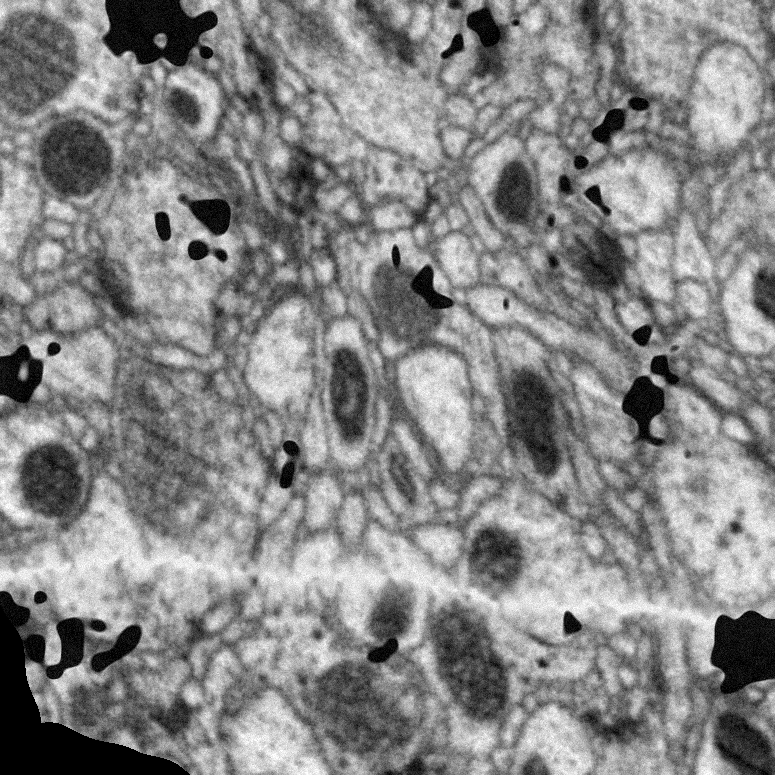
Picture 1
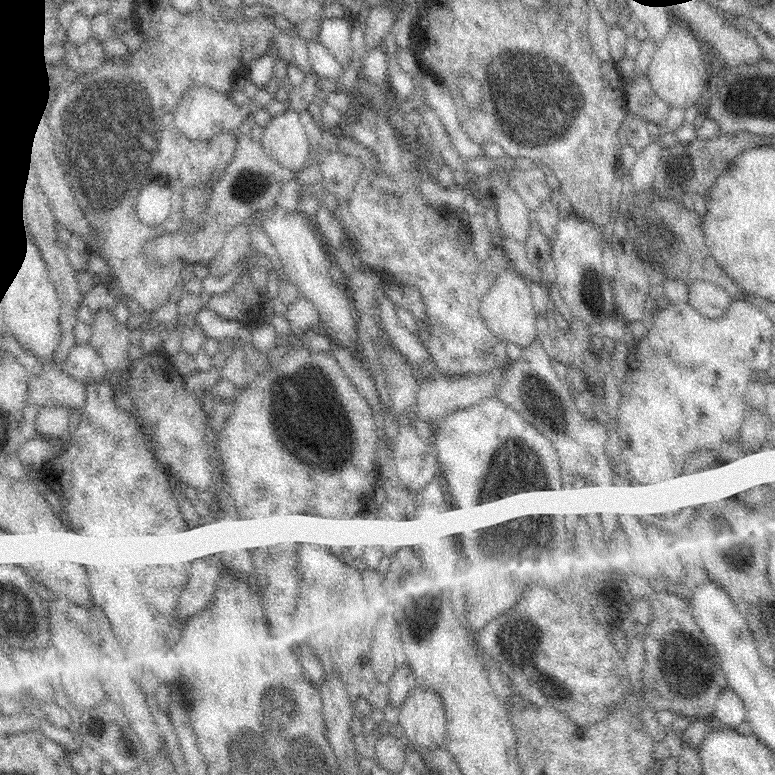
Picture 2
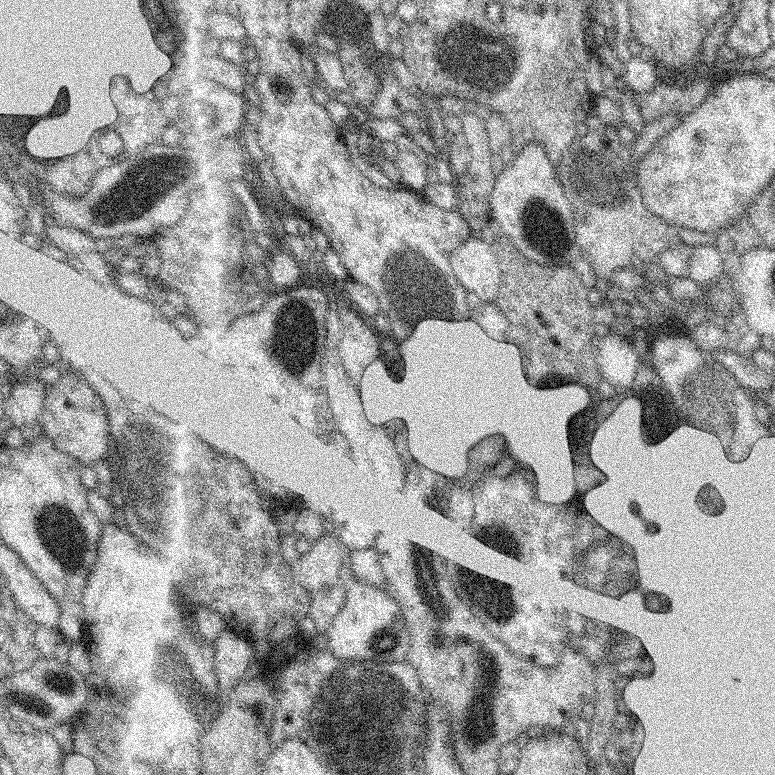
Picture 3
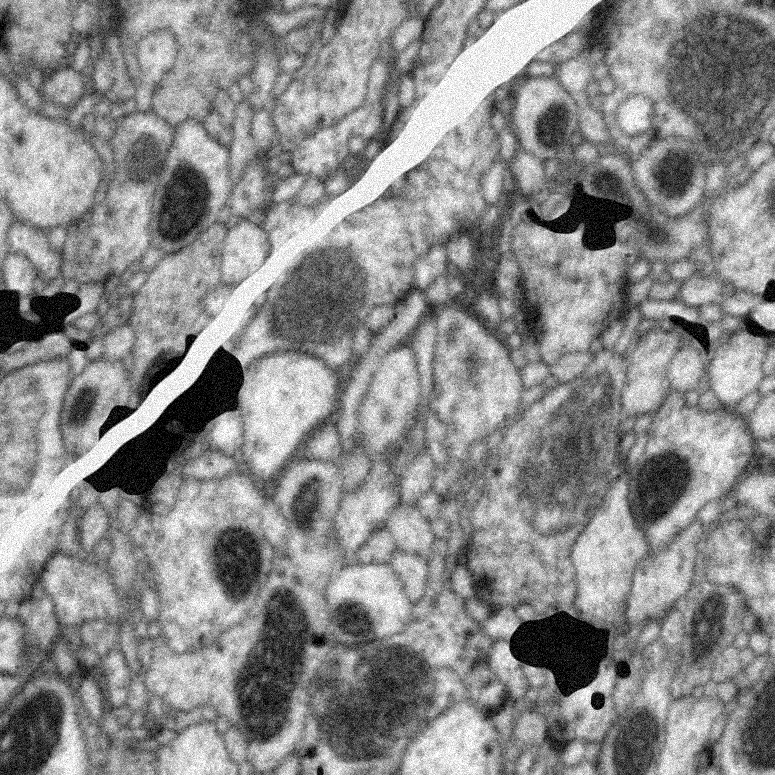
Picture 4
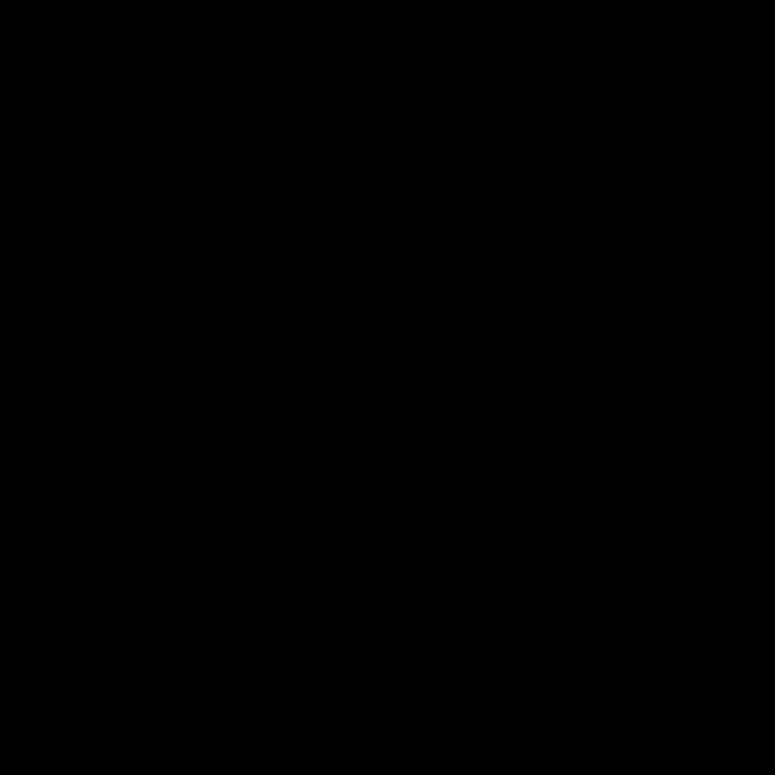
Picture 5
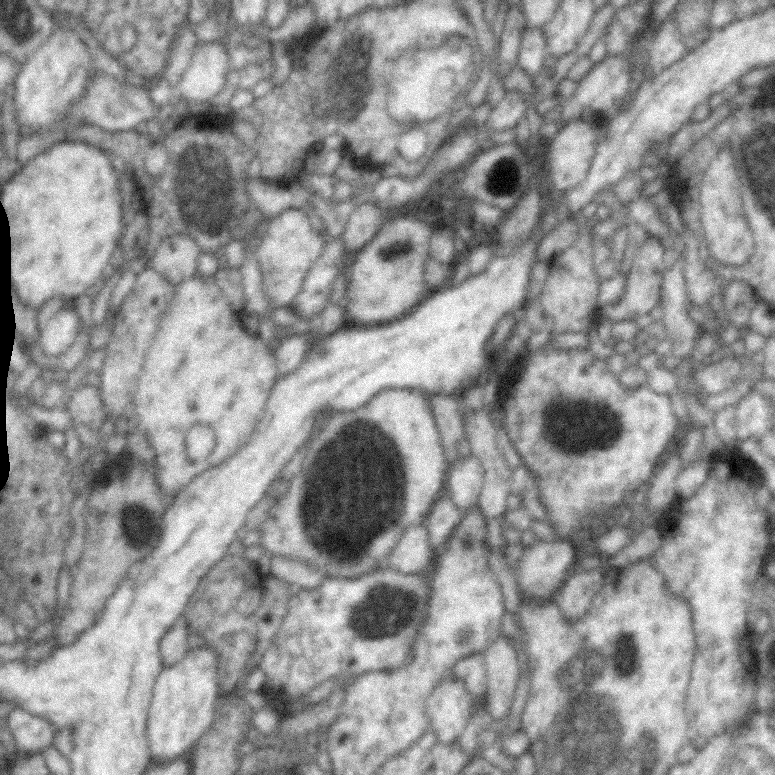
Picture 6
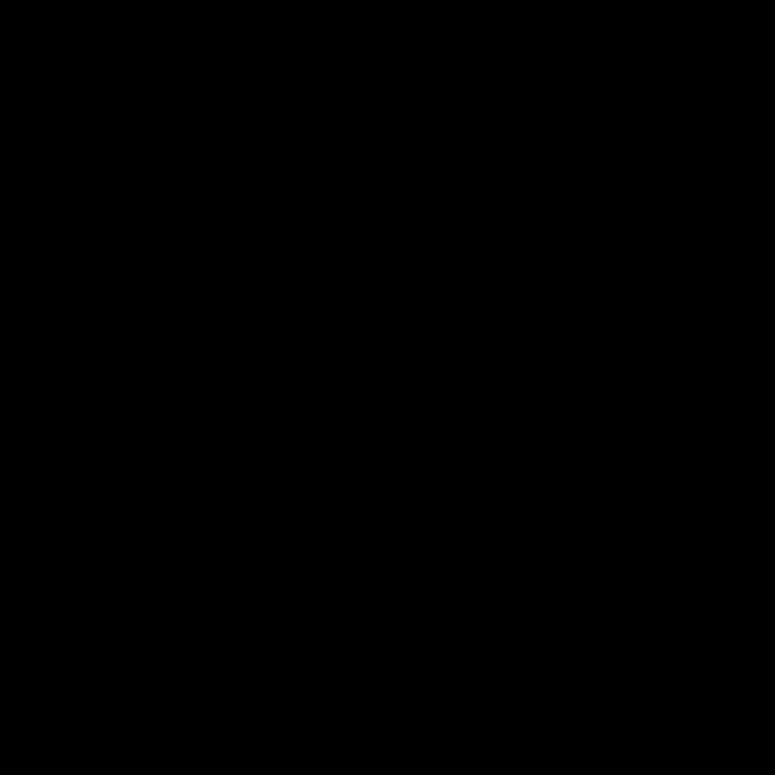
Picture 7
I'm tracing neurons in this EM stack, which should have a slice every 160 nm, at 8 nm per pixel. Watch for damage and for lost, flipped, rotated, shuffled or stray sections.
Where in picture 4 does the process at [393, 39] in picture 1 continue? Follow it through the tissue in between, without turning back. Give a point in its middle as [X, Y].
[338, 83]

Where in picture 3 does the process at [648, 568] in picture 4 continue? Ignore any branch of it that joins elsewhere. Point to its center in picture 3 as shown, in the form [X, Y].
[30, 595]

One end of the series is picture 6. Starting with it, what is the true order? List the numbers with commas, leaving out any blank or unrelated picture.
6, 2, 3, 4, 1

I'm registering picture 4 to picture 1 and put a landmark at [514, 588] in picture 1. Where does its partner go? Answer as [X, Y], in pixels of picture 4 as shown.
[215, 570]

